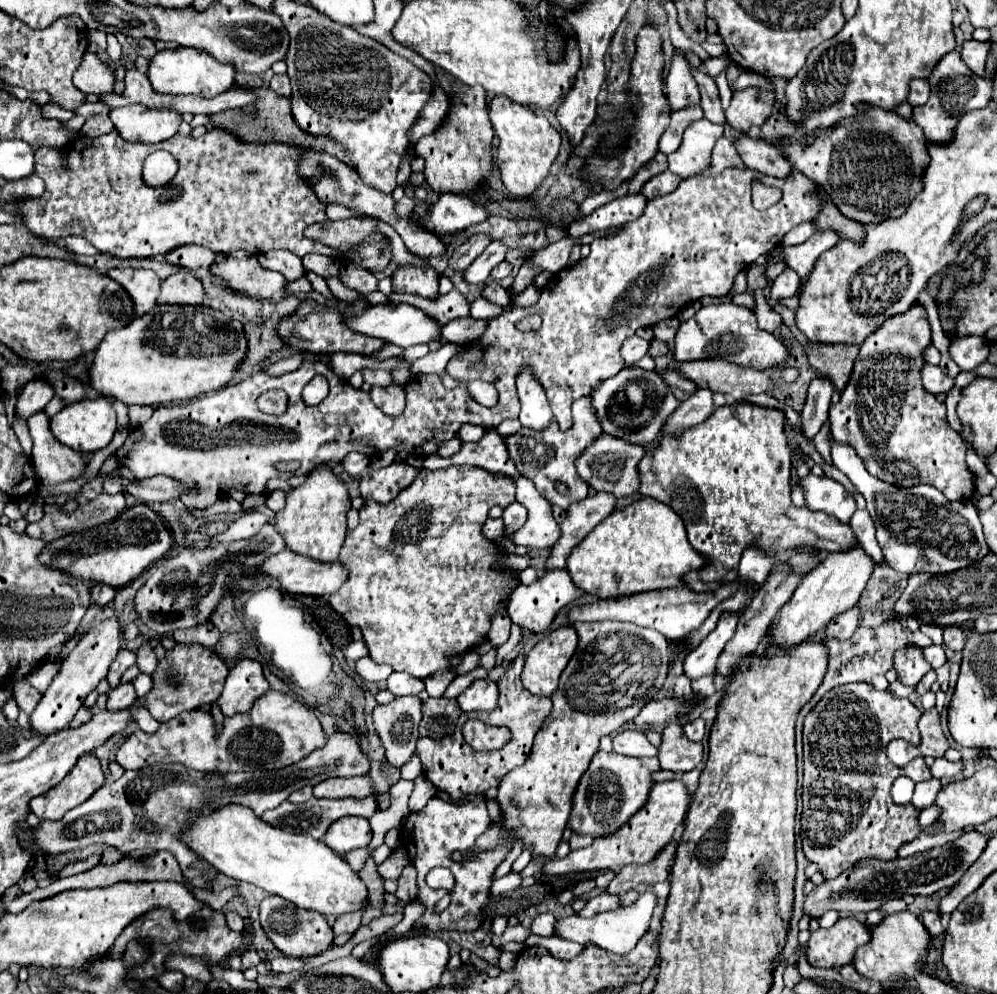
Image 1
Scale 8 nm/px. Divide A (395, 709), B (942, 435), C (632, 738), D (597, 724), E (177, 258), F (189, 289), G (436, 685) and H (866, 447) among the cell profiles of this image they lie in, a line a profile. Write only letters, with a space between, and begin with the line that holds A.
A
B H
C
D
E
F
G

